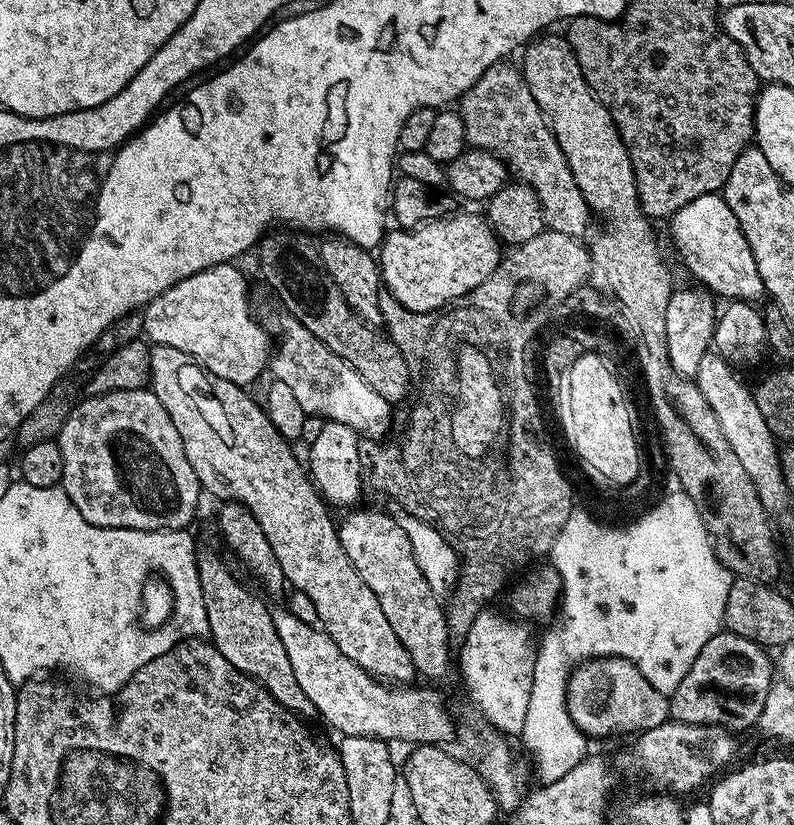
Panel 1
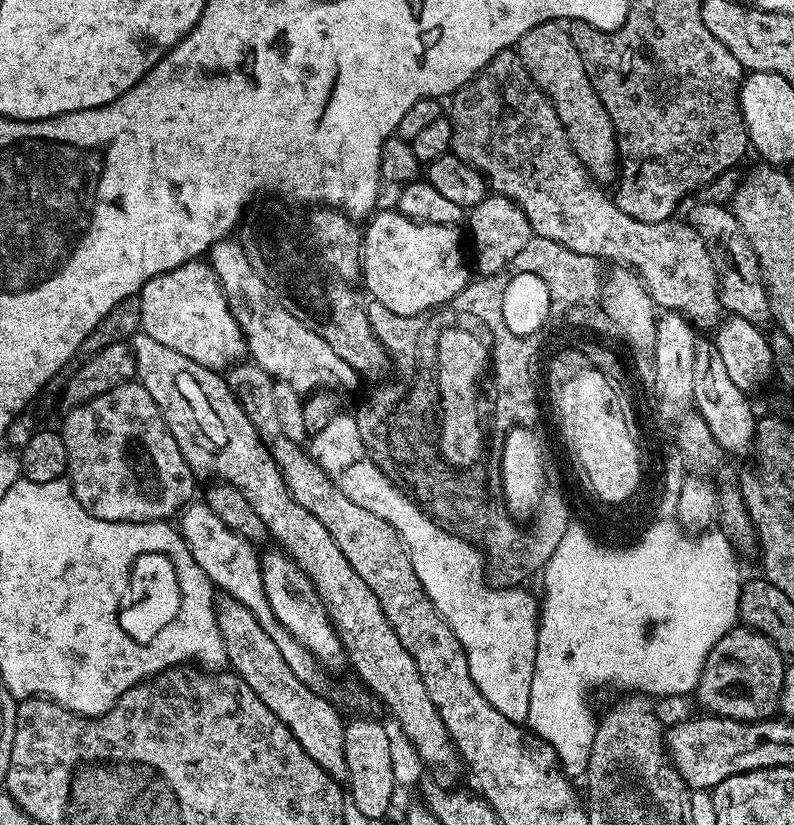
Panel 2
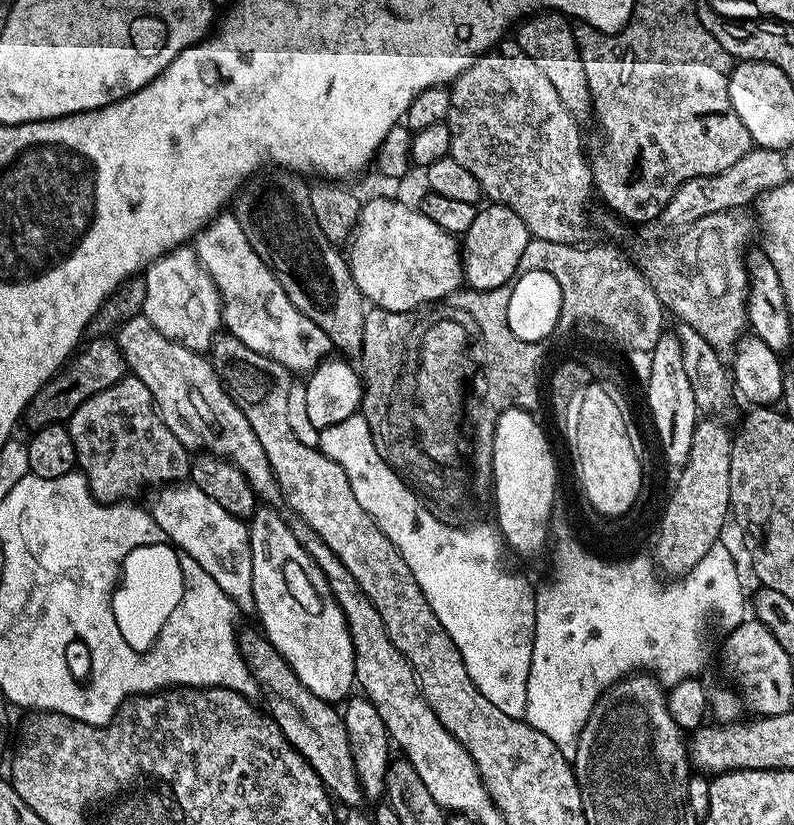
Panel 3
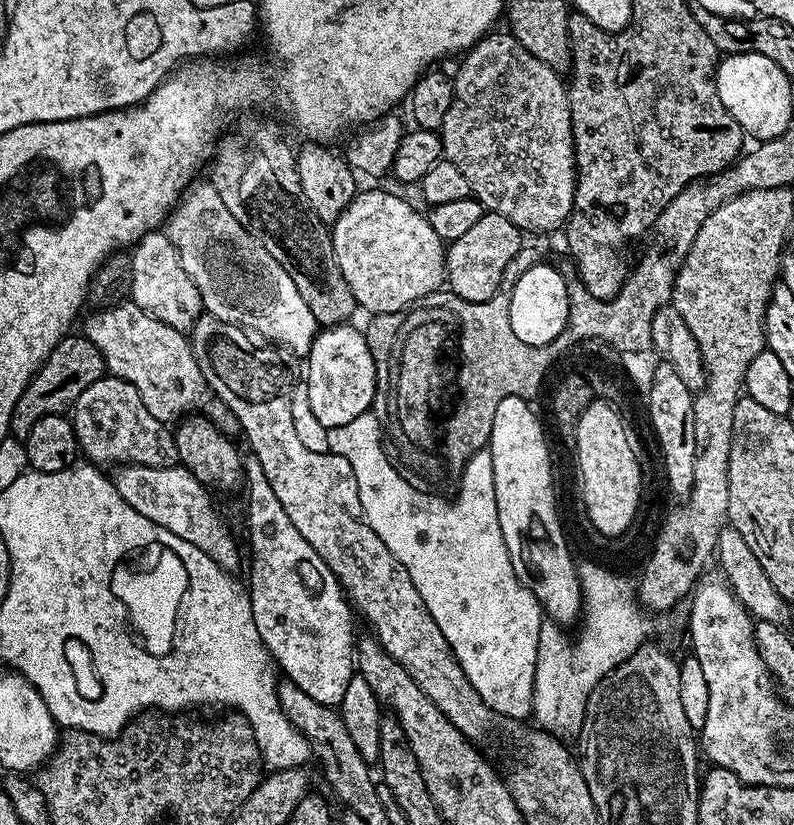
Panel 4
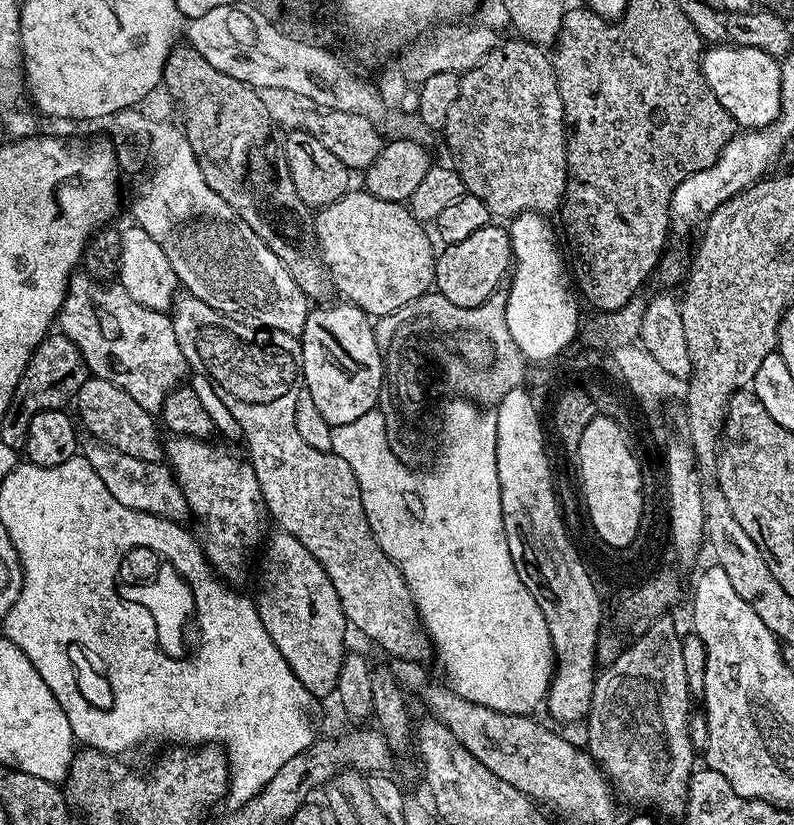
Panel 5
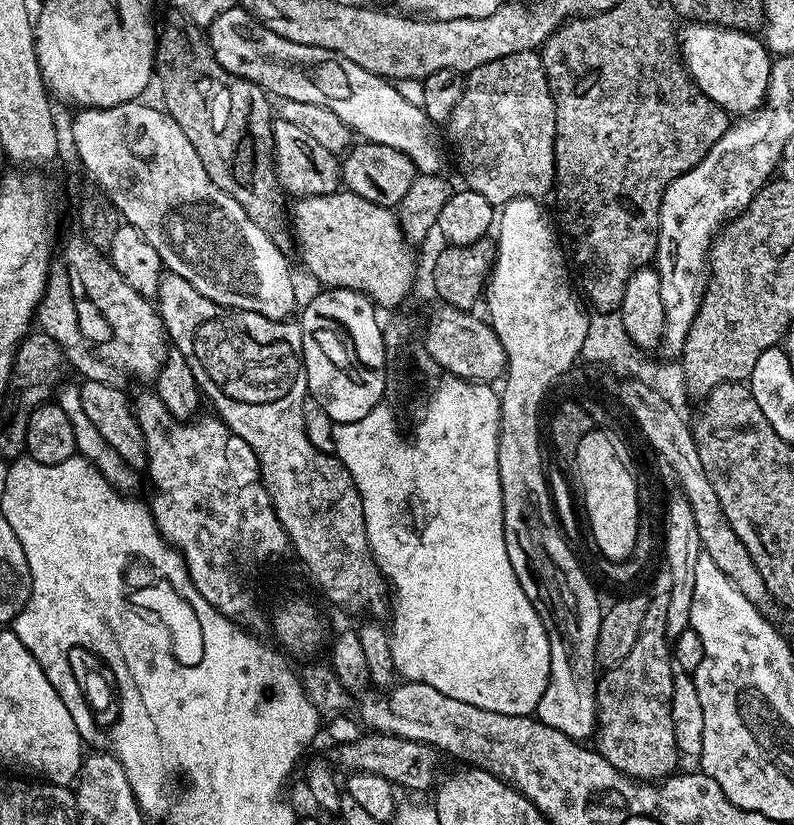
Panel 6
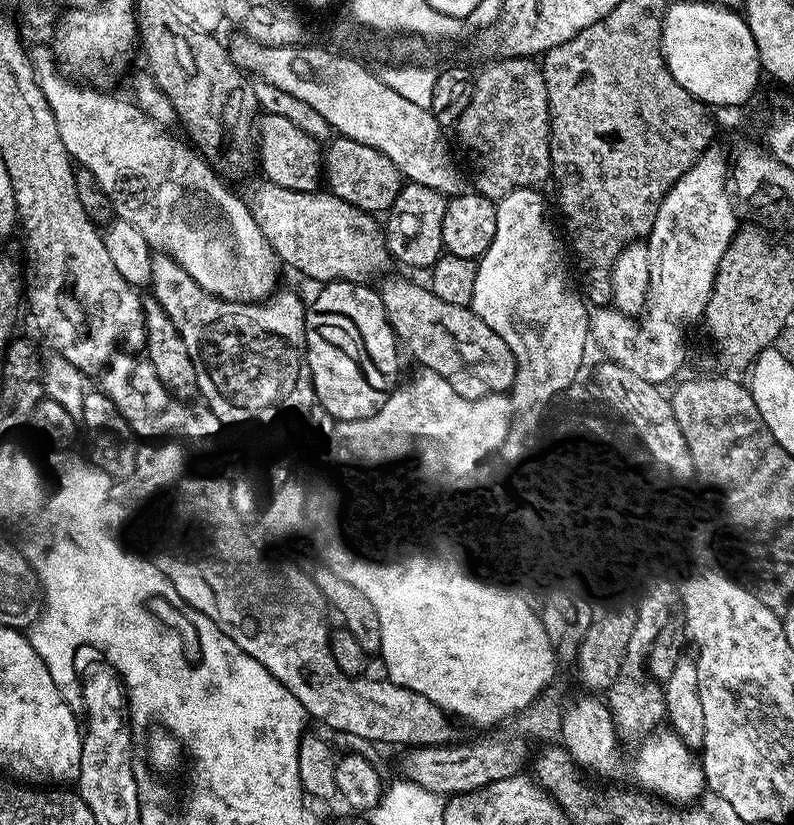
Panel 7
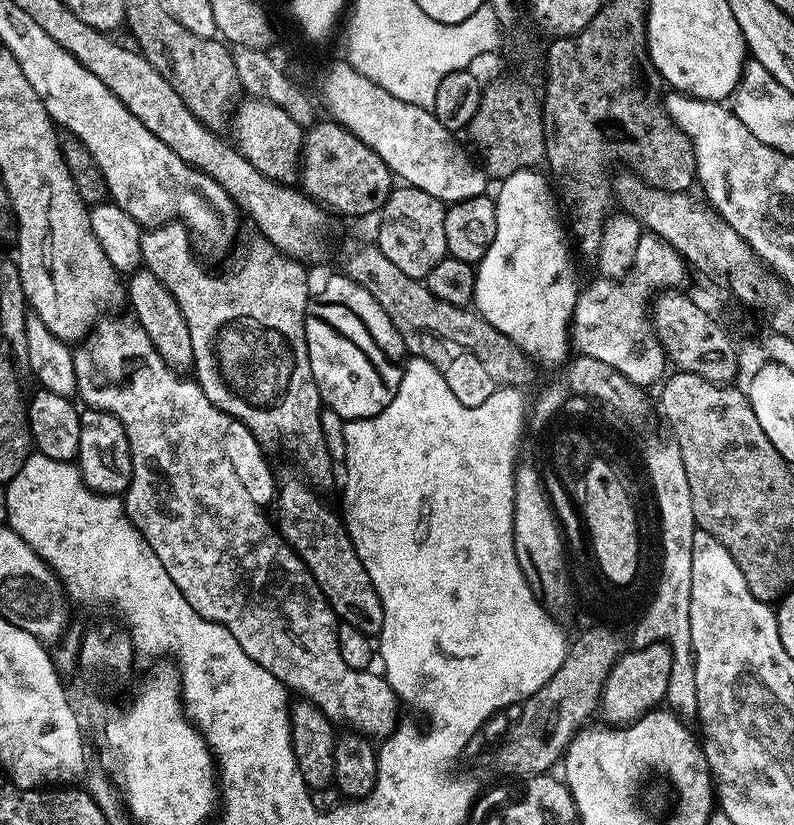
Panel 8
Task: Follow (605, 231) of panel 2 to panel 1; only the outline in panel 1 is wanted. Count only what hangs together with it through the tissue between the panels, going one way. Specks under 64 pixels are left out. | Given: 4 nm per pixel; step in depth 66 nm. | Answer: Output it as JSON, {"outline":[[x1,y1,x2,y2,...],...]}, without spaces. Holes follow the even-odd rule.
{"outline":[[512,62,490,66,458,101,469,145,492,152,507,164,509,173,519,183,532,187,538,194,544,222,549,229,584,238,594,221,594,213,586,198,582,198,582,190,570,172,570,162,566,162,566,154,562,154,562,146,558,146,543,110,538,102,534,102,534,94,530,94,530,86,526,86,523,71,508,63]]}

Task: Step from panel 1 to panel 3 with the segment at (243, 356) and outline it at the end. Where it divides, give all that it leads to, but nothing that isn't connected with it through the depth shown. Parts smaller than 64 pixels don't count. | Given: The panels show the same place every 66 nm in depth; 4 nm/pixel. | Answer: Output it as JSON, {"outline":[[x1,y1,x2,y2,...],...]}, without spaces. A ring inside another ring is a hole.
{"outline":[[191,247,173,248,165,256,148,265,143,273,143,316,166,338,201,354,211,349,222,328,220,318,220,291,214,286,210,274,200,264]]}

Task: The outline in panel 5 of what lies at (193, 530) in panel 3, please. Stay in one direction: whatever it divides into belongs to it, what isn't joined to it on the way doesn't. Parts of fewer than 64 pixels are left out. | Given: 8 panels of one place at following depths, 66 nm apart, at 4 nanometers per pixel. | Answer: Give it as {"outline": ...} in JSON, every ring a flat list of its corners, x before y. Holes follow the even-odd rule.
{"outline":[[88,438,85,444,83,441,82,455,90,462,90,466,94,466,94,474,102,478,106,490,110,490,110,494,114,494,114,498,118,498,122,506,130,506,130,510,154,514,164,520,177,522,183,521,183,516,189,515,184,491,167,463,139,460,130,454,122,454,122,450,95,438]]}

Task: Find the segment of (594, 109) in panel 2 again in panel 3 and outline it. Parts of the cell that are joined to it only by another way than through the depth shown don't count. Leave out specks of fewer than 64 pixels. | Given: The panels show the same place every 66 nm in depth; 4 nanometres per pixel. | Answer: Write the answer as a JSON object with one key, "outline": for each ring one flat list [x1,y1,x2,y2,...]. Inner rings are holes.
{"outline":[[541,10,519,21,514,32,516,45,546,74,554,90,558,90,558,98,562,98,562,106,573,114,588,112,592,107,592,99,586,82,586,70,582,70,582,58,576,48,576,39,572,33,574,24,569,17,562,12]]}

